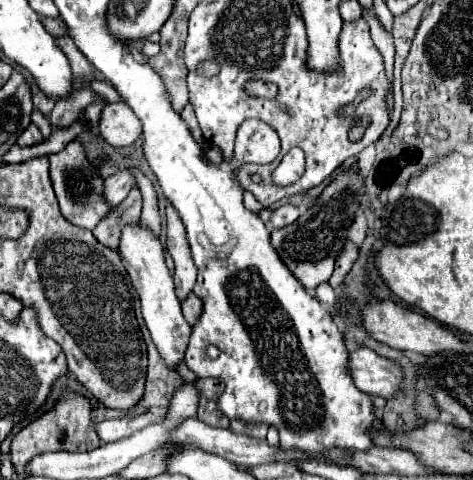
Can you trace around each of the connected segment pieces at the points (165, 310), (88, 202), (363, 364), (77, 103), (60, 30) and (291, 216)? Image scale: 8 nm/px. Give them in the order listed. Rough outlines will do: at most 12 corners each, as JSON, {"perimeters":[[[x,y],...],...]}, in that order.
{"perimeters":[[[125,226],[119,254],[165,366],[177,370],[191,326],[163,246]],[[79,140],[49,154],[61,214],[93,230],[113,206]],[[365,346],[349,352],[347,370],[369,396],[391,398],[403,380],[395,362]],[[91,88],[75,90],[59,100],[51,112],[55,128],[71,126],[97,94]],[[45,18],[45,30],[55,38],[65,36],[59,18]],[[293,204],[273,210],[271,224],[281,228],[299,218]]]}

